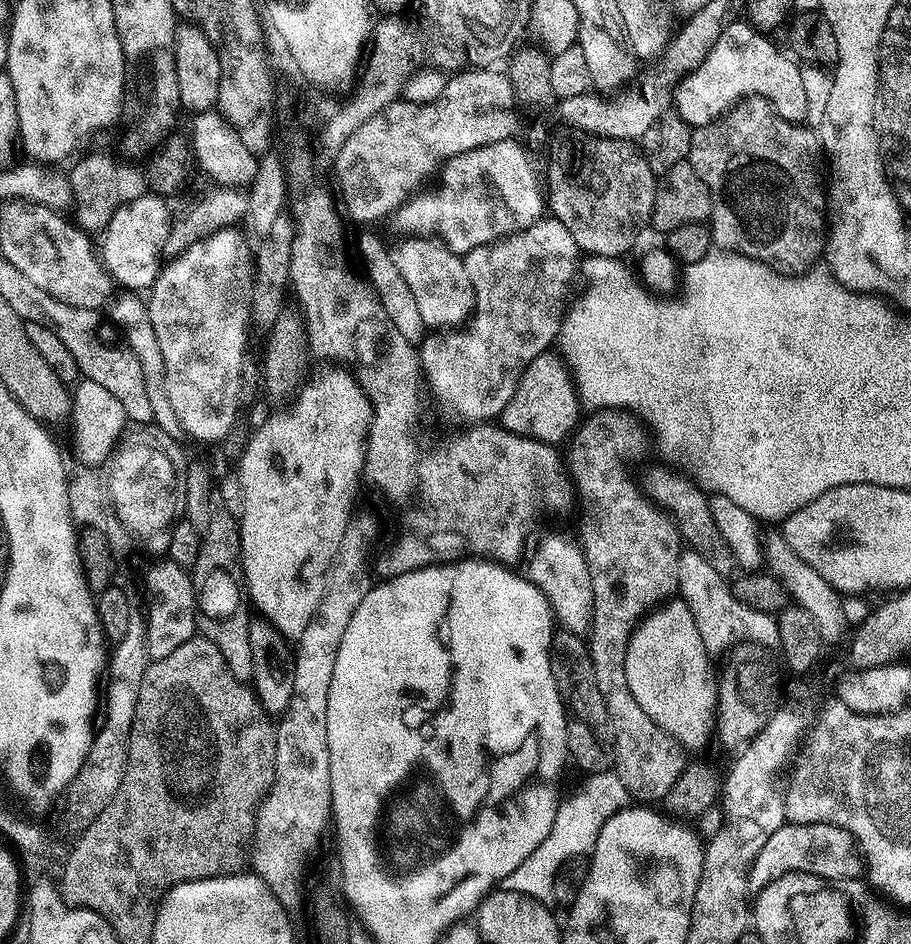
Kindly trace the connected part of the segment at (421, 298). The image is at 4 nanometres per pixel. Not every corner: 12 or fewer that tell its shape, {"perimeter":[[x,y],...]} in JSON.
{"perimeter":[[435,238],[394,248],[425,329],[459,329],[476,307],[464,256]]}

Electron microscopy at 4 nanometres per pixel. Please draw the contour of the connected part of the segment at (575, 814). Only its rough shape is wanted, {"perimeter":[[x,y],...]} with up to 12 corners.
{"perimeter":[[615,771],[583,777],[561,799],[546,842],[504,880],[505,892],[552,900],[554,874],[591,853],[629,807]]}

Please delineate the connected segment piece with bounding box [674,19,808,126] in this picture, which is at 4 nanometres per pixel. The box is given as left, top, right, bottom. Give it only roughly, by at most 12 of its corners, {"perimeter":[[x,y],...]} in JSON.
{"perimeter":[[743,19],[676,85],[675,112],[710,123],[743,97],[808,116],[801,65]]}

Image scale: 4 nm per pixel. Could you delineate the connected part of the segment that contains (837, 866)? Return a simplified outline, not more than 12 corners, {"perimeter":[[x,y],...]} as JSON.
{"perimeter":[[785,823],[758,850],[749,885],[784,872],[851,880],[854,837],[834,824]]}

